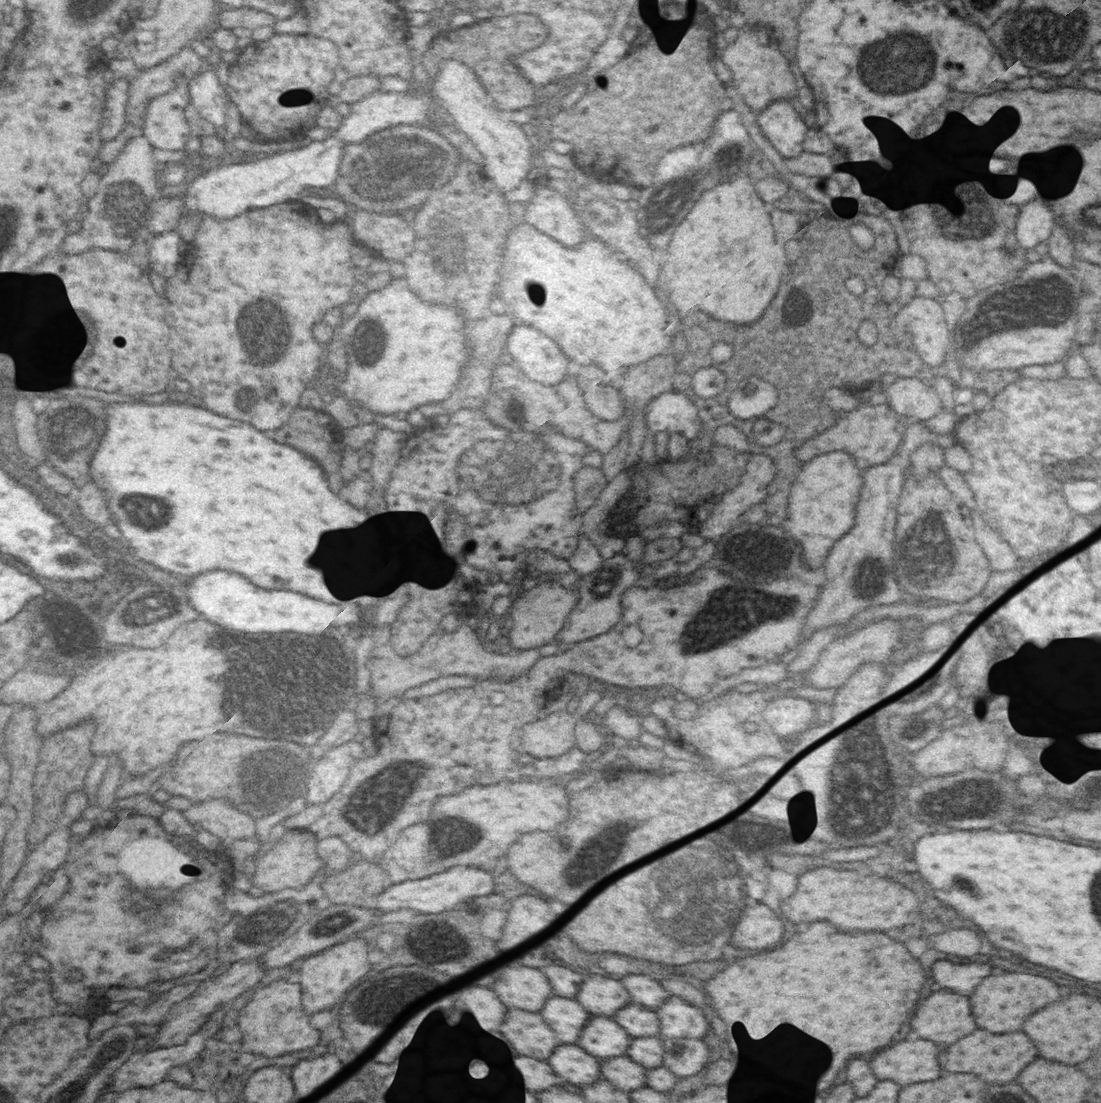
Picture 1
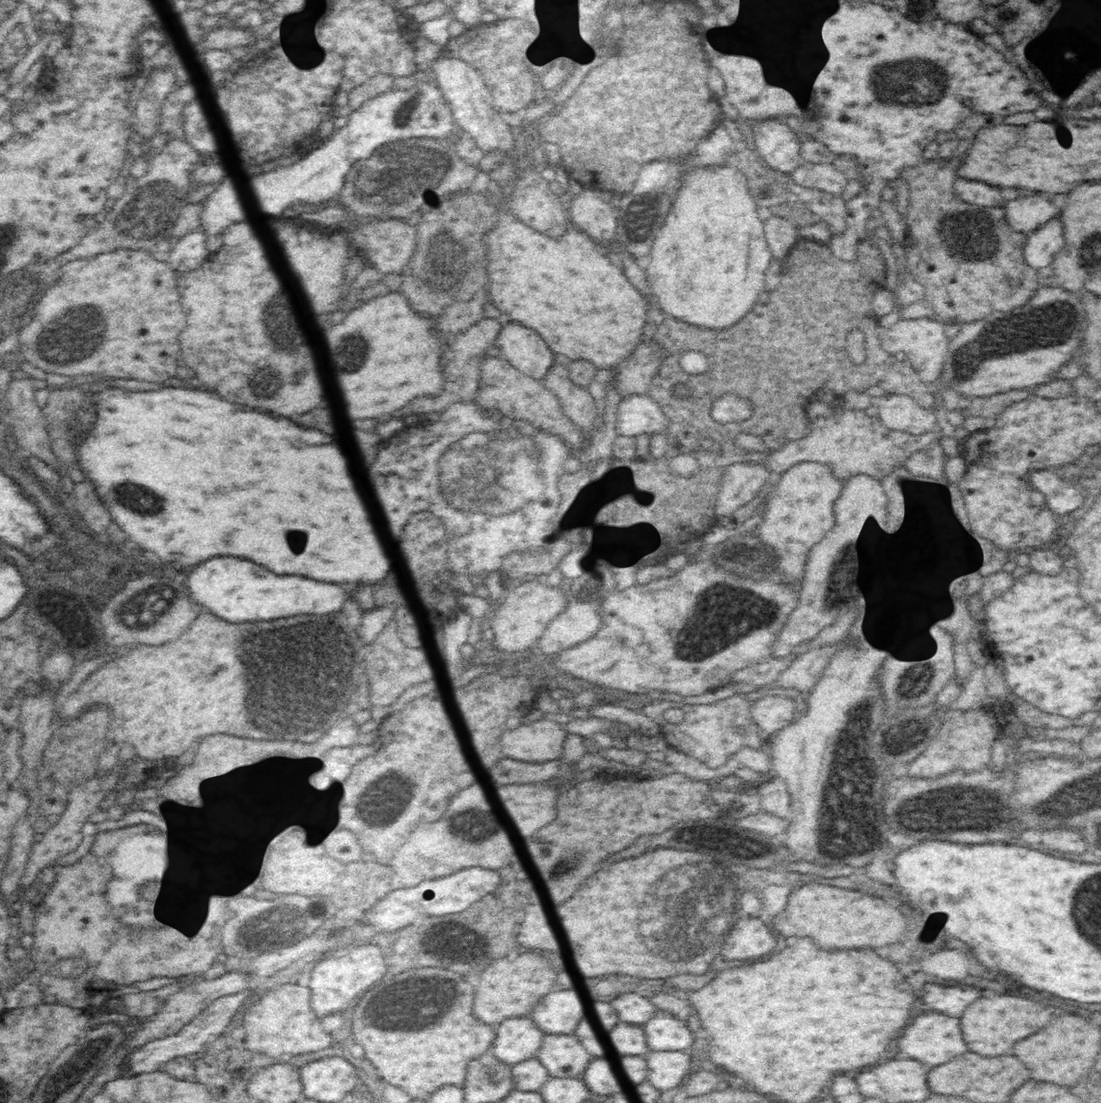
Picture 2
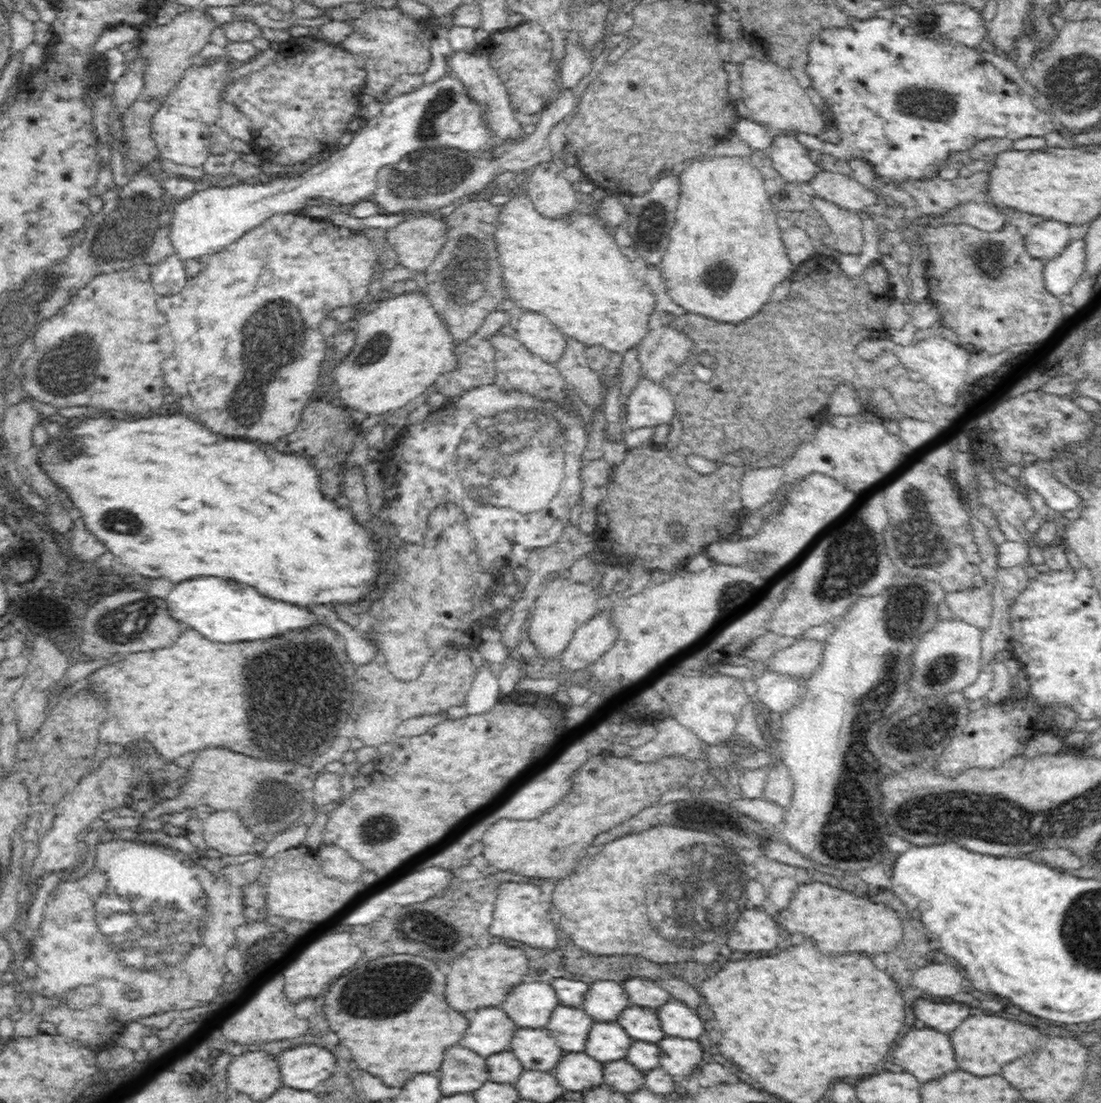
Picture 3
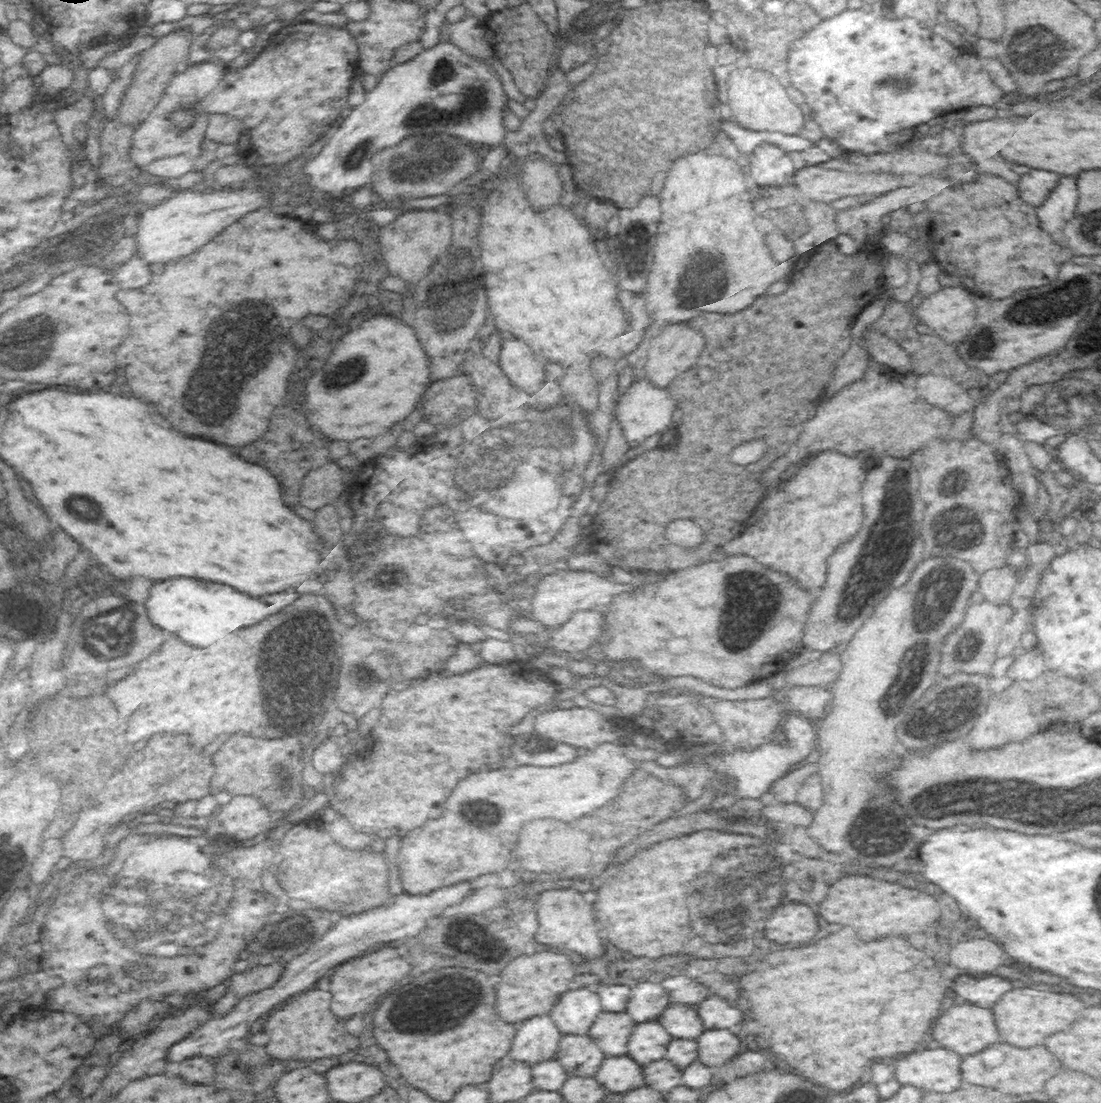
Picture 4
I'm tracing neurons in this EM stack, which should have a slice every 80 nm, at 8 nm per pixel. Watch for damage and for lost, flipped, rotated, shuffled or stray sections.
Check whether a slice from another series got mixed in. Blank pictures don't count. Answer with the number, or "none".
none

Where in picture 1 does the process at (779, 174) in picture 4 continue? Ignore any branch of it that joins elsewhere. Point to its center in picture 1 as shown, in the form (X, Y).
(783, 126)

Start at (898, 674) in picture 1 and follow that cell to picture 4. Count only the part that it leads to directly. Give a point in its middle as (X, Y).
(974, 647)

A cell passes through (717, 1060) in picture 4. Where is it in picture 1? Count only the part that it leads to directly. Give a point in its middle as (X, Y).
(684, 1058)

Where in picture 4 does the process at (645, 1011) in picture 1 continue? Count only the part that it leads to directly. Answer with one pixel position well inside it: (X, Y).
(680, 1020)

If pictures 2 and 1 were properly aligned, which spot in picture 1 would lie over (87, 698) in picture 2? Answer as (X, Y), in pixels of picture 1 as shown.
(79, 697)

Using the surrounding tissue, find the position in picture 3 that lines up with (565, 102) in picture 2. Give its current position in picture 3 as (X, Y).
(581, 102)

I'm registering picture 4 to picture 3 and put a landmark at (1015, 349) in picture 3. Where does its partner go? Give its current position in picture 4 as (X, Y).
(1016, 289)

